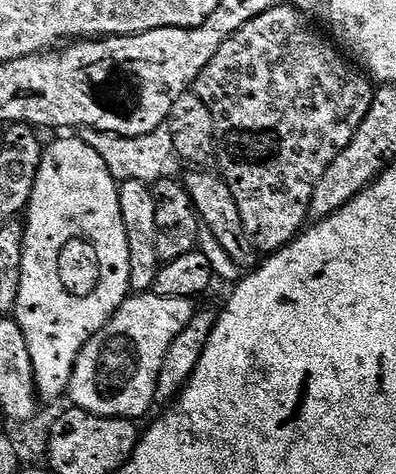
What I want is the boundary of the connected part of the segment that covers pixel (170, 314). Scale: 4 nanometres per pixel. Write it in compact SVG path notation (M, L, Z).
M132 293L124 300L110 321L78 353L72 376L66 392L71 406L80 407L88 415L98 417L118 417L140 421L140 418L154 407L158 373L166 366L164 359L168 350L176 343L176 338L187 329L196 315L195 302L192 299L162 297L155 293Z

